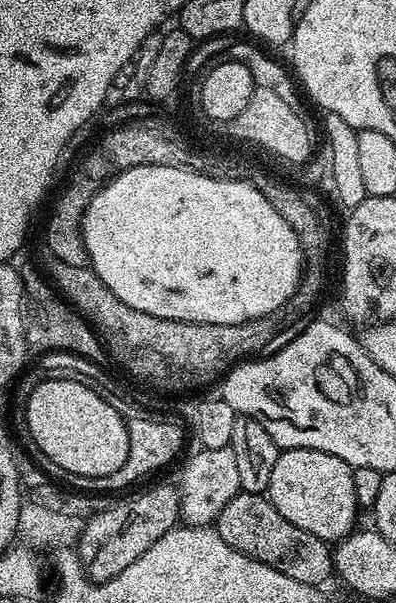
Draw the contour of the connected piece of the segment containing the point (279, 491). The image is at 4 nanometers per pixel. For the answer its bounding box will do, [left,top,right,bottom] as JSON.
[265,447,360,545]

